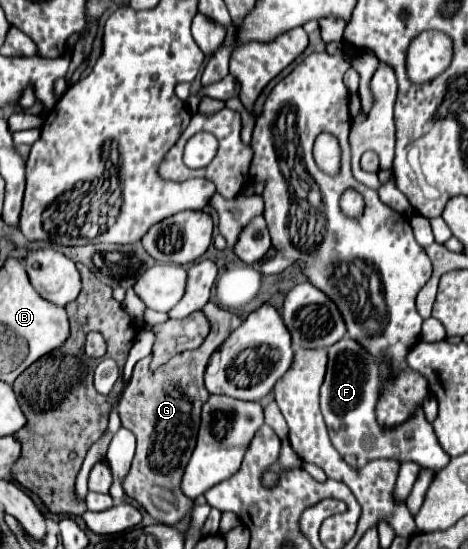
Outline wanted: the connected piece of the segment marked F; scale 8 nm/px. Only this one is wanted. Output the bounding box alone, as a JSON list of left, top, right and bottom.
[320,337,450,471]

